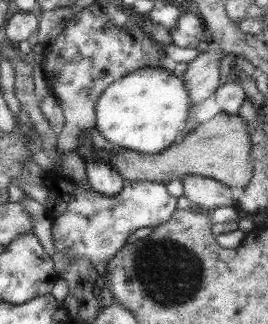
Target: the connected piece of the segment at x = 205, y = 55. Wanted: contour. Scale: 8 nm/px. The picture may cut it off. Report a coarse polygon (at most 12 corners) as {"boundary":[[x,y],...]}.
{"boundary":[[214,45],[187,64],[181,76],[192,106],[219,87],[224,53]]}

